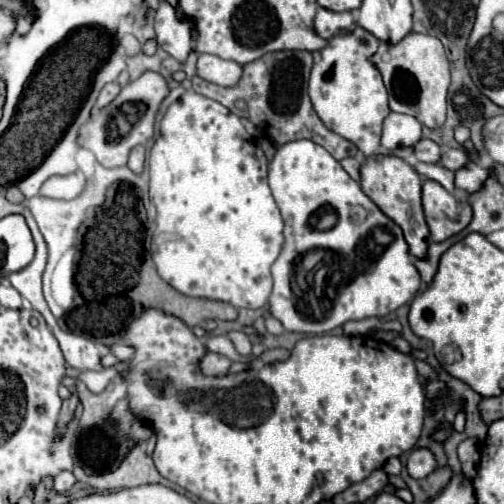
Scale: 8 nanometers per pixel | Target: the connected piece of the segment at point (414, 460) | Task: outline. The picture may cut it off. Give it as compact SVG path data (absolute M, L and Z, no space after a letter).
M417 448L407 460L407 470L413 478L427 478L437 468L435 454L429 448Z

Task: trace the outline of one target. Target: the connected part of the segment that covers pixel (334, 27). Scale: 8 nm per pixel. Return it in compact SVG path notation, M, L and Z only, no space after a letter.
M325 8L317 10L315 32L325 40L333 38L341 30L351 34L355 30L355 26L357 24L355 24L355 18L351 16L351 12L331 12L331 10L325 10Z

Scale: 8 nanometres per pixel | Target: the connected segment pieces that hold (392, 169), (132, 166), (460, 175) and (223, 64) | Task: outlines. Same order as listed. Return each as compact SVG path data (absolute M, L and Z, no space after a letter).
M375 156L361 166L361 188L387 218L401 226L409 254L423 260L429 246L429 228L425 224L421 208L421 176L397 156Z
M137 146L131 150L131 156L129 156L129 170L135 172L135 174L141 174L143 172L143 162L145 162L145 148L143 146Z
M469 162L455 172L455 186L467 194L473 194L473 190L477 190L477 186L481 186L481 182L485 182L485 178L491 176L493 176L491 168L483 168L475 162Z
M201 54L197 60L197 76L217 86L235 86L241 78L243 66L233 60L223 60L213 54Z

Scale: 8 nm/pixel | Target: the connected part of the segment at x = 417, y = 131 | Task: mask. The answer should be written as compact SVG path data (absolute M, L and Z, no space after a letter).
M391 112L383 122L383 138L381 146L387 150L395 150L401 146L415 146L421 140L421 124L417 118L409 114Z

